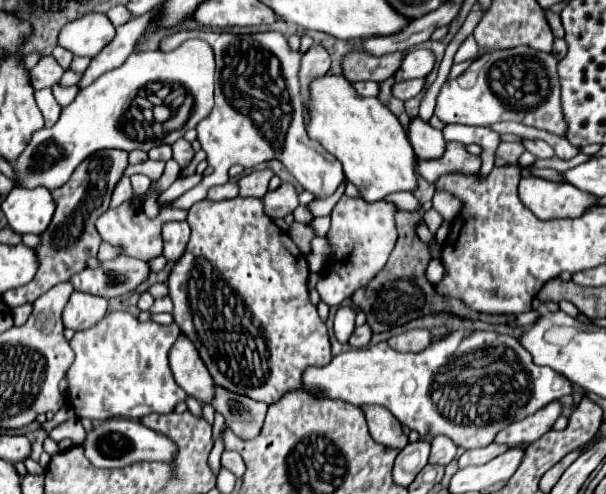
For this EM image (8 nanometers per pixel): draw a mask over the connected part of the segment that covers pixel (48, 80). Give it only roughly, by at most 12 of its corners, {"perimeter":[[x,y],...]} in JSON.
{"perimeter":[[52,55],[30,69],[32,87],[56,85],[64,69]]}

